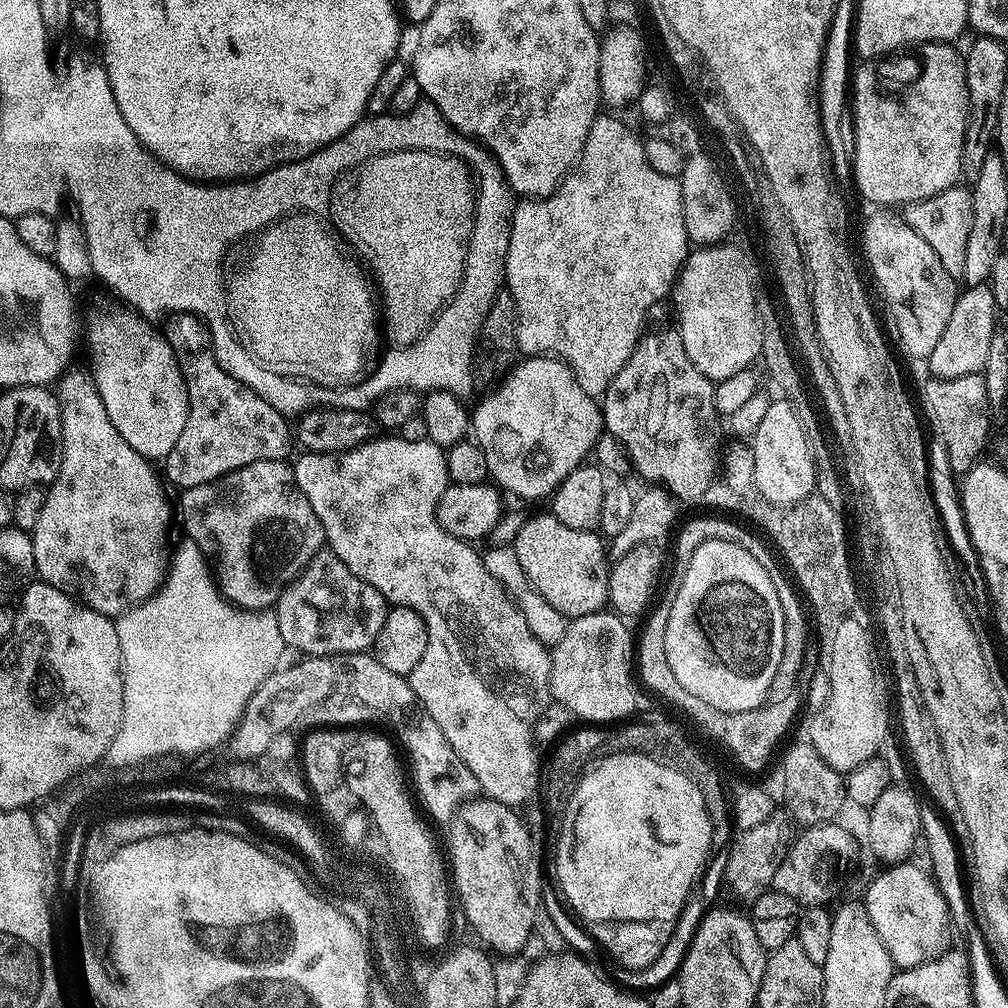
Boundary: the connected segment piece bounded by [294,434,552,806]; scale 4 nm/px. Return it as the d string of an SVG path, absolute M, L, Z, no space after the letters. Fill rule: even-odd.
M399 434L384 435L375 440L367 440L362 446L349 452L326 454L325 452L305 451L300 454L304 456L294 460L296 484L302 490L302 494L306 494L310 506L314 506L314 514L318 514L318 522L322 522L327 547L339 560L346 562L346 570L350 570L350 574L362 578L362 582L374 586L374 590L378 590L378 594L382 594L389 605L409 608L424 619L428 631L426 654L422 654L422 662L418 662L418 666L414 666L410 677L412 689L418 694L428 713L442 726L442 732L446 734L450 746L454 746L454 750L460 755L462 762L466 762L466 766L470 766L474 778L478 778L483 793L503 804L521 806L520 804L526 803L535 792L537 795L542 784L541 769L536 769L537 745L534 743L534 729L550 703L552 657L549 645L538 642L538 638L534 638L534 634L530 634L530 626L526 626L526 618L522 618L522 610L509 596L508 591L500 585L498 578L494 578L494 574L490 574L490 570L486 570L483 555L479 551L476 553L472 549L475 547L469 541L454 538L454 534L446 534L446 530L442 530L442 526L438 526L436 507L450 483L446 470L445 449L429 439L422 442L406 442Z

